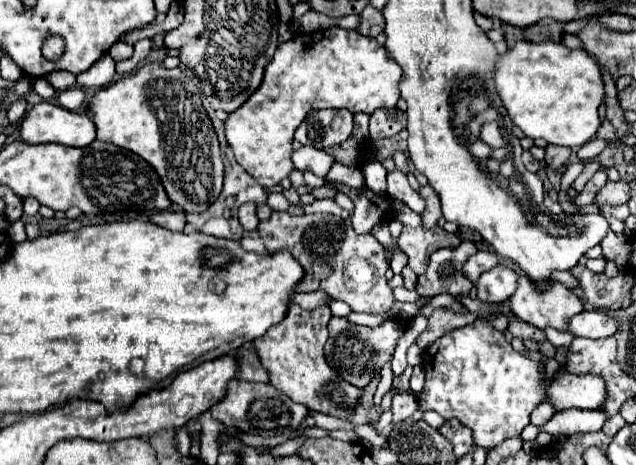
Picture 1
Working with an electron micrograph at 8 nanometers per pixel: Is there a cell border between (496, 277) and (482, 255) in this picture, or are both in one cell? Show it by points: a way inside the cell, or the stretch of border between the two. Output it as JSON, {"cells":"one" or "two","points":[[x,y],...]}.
{"cells":"two","points":[[475,284],[481,277],[481,274],[494,268],[500,261]]}

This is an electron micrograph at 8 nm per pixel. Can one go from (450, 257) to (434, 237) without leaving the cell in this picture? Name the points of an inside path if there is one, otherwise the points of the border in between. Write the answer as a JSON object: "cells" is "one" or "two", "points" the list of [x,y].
{"cells":"two","points":[[417,278],[419,276],[422,276],[427,271],[427,266],[431,254],[433,252],[445,248],[458,248],[462,244],[462,241]]}

